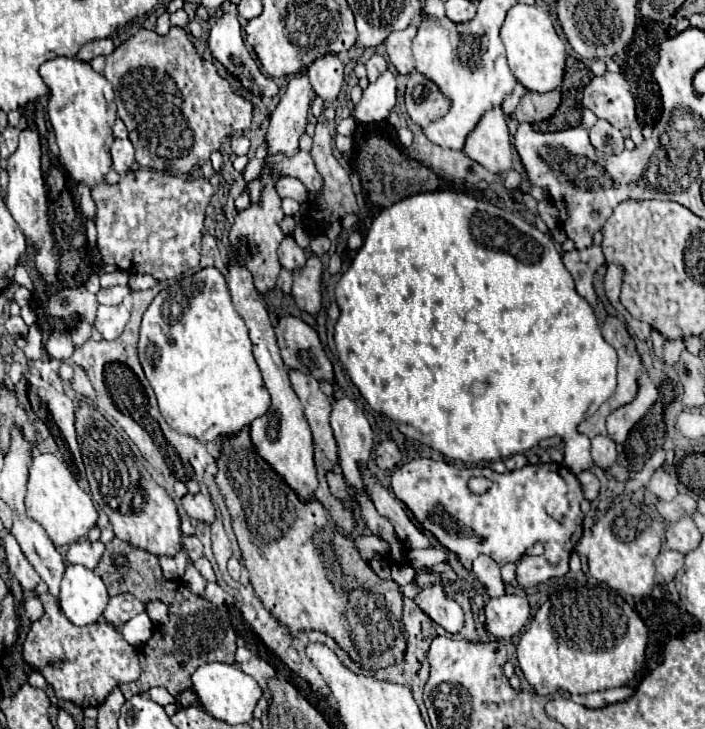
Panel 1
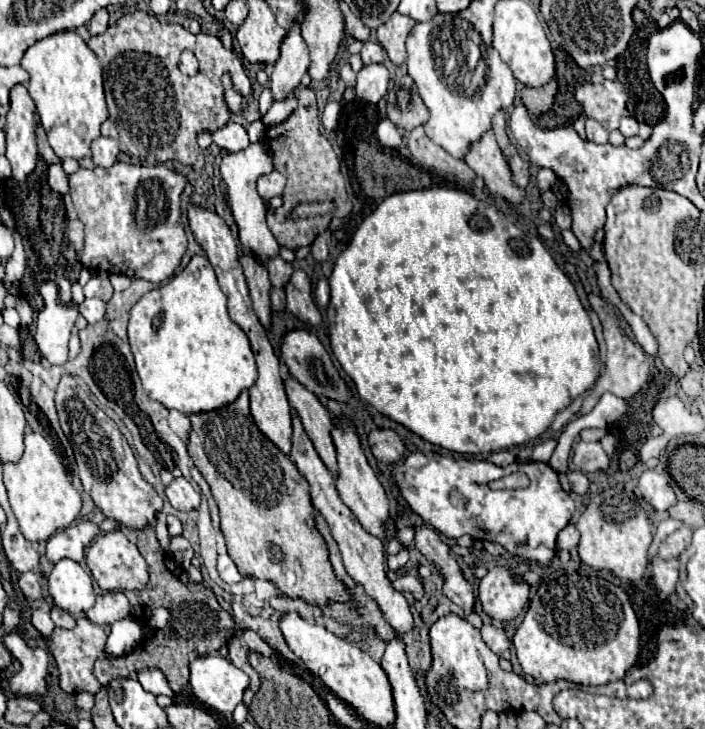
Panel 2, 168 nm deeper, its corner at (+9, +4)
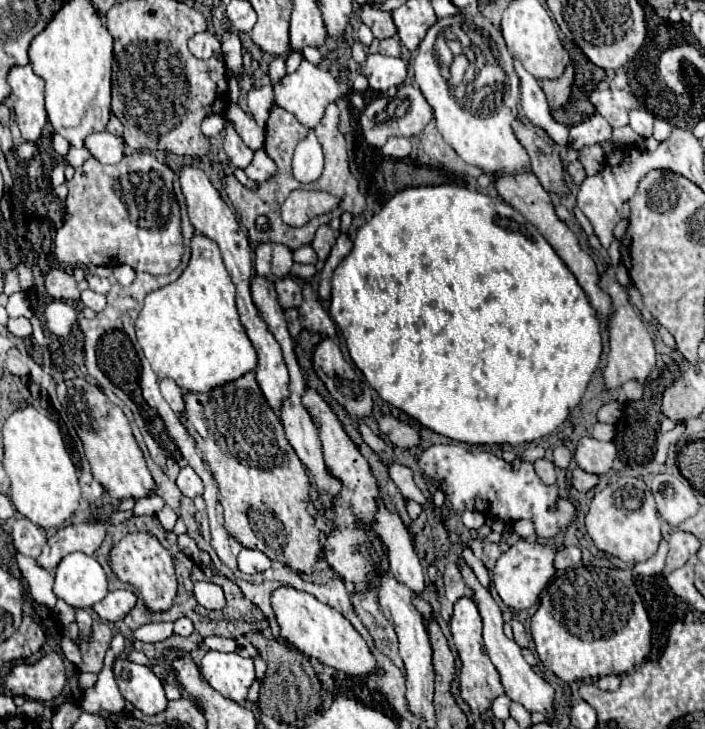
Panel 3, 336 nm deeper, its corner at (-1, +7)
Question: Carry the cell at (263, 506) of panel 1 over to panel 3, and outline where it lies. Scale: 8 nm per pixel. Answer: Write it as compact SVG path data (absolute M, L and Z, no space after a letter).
M248 372L242 378L206 394L184 394L184 402L188 418L186 428L196 440L202 458L210 464L210 470L218 482L220 504L224 508L224 526L228 534L244 548L260 550L270 560L284 562L290 570L300 574L316 574L316 566L322 560L322 542L316 520L308 512L308 504L312 502L310 478L286 440L282 422L262 396L254 372Z

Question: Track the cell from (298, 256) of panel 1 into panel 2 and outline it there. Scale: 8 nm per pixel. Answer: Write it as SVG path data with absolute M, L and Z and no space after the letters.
M274 257L274 259L270 259L270 263L268 263L268 273L270 273L272 287L282 289L282 287L288 283L290 275L292 275L292 265L286 263L286 261L282 261L280 257Z

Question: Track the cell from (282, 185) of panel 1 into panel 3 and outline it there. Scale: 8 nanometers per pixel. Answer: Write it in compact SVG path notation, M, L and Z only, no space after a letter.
M256 150L254 152L254 160L250 162L250 166L244 172L254 182L266 182L266 180L274 178L274 172L278 172L278 170L276 170L274 160L270 160L264 150Z

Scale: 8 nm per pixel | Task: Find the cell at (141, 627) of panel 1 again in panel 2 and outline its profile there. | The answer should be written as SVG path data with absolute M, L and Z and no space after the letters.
M126 617L112 625L104 651L106 655L122 657L126 653L132 653L134 647L140 643L140 639L142 639L142 625L134 617Z

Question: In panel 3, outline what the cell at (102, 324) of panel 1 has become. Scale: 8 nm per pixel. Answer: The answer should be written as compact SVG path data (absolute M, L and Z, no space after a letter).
M84 290L84 292L80 294L80 300L82 300L84 306L92 308L94 312L102 312L102 308L106 308L106 296L96 294L96 292L92 292L92 290Z

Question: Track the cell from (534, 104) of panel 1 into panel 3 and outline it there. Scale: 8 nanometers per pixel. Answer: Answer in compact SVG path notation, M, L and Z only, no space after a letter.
M568 66L558 80L542 80L540 82L540 88L544 90L546 100L552 110L558 110L568 102L572 80L574 80L574 68Z

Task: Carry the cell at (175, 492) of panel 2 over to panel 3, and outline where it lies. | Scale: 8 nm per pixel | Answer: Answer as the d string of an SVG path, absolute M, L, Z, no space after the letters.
M186 466L186 468L180 470L176 484L178 484L180 492L182 492L184 496L188 496L188 498L202 496L202 492L204 492L204 484L202 484L200 476L198 476L190 466Z

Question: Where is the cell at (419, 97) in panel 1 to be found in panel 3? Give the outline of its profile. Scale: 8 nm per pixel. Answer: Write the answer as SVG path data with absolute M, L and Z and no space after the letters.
M402 84L394 98L384 96L368 104L360 116L360 126L366 142L376 148L382 148L390 136L406 136L406 138L418 136L432 118L434 118L434 110L426 102L420 88L416 84Z

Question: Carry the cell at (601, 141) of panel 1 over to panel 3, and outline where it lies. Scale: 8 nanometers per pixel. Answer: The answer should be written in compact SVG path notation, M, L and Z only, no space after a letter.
M594 114L586 122L570 128L570 146L580 150L586 144L596 144L596 142L606 142L612 138L612 128L606 118L600 114Z

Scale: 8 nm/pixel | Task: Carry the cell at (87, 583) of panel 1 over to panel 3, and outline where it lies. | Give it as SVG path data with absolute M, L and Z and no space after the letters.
M72 552L56 566L54 594L72 608L90 610L108 594L106 574L94 558Z

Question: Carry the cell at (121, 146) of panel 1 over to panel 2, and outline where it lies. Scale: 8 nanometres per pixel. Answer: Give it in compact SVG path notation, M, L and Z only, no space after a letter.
M98 137L90 143L90 149L92 149L92 161L94 165L98 167L112 167L118 159L118 139L112 139L112 137Z

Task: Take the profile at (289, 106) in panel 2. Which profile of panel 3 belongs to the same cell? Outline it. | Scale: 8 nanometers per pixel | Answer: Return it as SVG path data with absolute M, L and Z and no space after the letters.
M302 60L302 64L298 66L298 70L294 74L284 76L276 86L274 86L274 94L276 94L276 104L280 104L280 108L288 110L290 114L294 114L304 126L314 128L322 114L324 108L332 102L338 102L342 96L346 96L350 92L350 84L348 82L338 82L332 78L330 72L320 70L318 66L310 64L308 60Z

